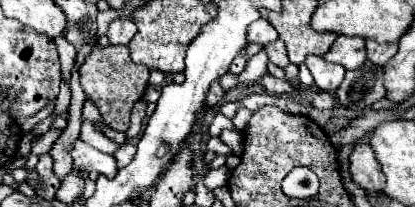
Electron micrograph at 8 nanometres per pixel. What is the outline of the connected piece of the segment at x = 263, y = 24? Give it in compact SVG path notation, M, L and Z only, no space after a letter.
M258 19L248 27L248 43L266 45L266 43L272 43L276 39L278 39L278 33L266 19Z

